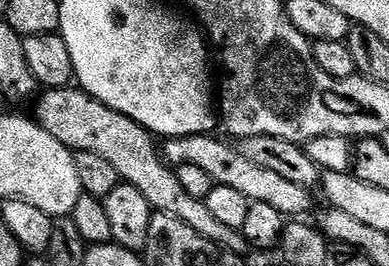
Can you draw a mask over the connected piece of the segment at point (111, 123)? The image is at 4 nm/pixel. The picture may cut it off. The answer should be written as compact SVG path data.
M79 87L50 88L36 100L36 103L36 122L59 140L64 147L74 153L91 152L103 157L114 166L122 182L135 185L135 189L139 189L139 193L147 197L154 212L175 217L183 221L183 225L191 225L191 229L195 229L212 243L221 245L226 242L224 240L227 238L225 226L215 221L215 217L211 217L205 202L191 197L181 188L176 170L163 162L158 144L157 147L153 144L154 136L144 127L131 121L125 114L119 114L99 100L91 98Z

